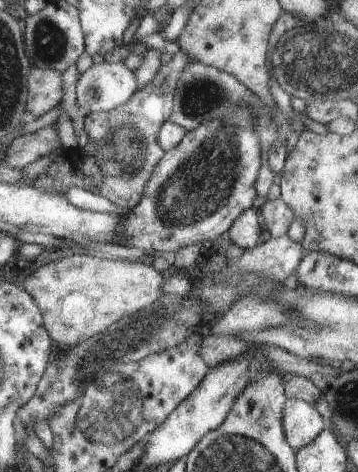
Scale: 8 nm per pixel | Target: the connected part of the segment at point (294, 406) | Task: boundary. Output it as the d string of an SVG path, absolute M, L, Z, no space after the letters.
M290 399L284 408L285 439L294 451L309 446L329 425L312 404Z

